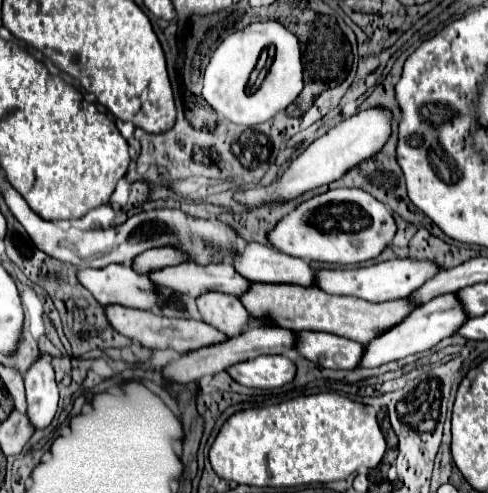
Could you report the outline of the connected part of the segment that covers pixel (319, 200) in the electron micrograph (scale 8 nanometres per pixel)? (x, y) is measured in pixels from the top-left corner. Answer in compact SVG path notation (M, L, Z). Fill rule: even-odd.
M337 188L313 196L289 212L271 232L269 244L279 252L303 258L307 262L359 264L377 258L397 232L395 218L385 204L359 188Z

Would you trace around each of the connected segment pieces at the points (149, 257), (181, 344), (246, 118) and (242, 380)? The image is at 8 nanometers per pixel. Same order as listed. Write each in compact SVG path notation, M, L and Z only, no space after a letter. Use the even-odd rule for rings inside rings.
M153 248L153 250L147 250L139 256L135 256L131 262L131 268L137 274L149 276L151 272L163 270L167 266L177 266L179 262L185 262L185 260L187 260L187 256L183 256L183 252L179 252L175 248Z
M107 304L103 306L107 322L111 324L111 328L127 338L139 340L145 348L173 348L179 354L187 354L205 346L213 346L213 344L221 344L227 340L227 336L223 332L219 332L217 328L213 328L211 324L205 324L203 320L193 320L193 318L185 318L185 316L165 316L161 312L153 312L153 310L137 310L137 308L127 308L121 304Z
M255 22L245 26L243 30L237 30L229 34L215 54L211 56L207 68L205 68L205 86L203 86L203 98L209 102L209 106L223 114L233 124L243 126L255 126L261 122L267 122L277 112L285 110L303 90L303 64L301 64L301 48L299 40L293 32L289 32L279 22ZM273 46L273 62L271 68L255 92L245 92L251 72L257 66L257 60L263 52L263 48Z
M259 356L227 370L233 380L249 388L281 388L295 378L295 364L287 356Z

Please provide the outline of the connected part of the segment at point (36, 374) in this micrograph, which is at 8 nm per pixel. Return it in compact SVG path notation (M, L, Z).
M45 354L29 366L25 372L25 394L27 394L27 416L35 428L45 428L51 424L57 402L59 402L59 388L55 382L55 372Z

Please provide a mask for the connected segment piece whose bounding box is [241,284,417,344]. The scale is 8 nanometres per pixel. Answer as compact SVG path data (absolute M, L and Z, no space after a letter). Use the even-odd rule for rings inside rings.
M251 284L249 292L241 296L243 306L249 314L255 318L273 318L281 328L303 332L303 330L319 330L319 332L331 332L349 340L355 340L359 344L369 344L401 320L405 320L417 304L409 298L399 298L391 302L367 302L355 296L335 296L327 294L321 288L299 288L295 284L283 286L283 284Z

